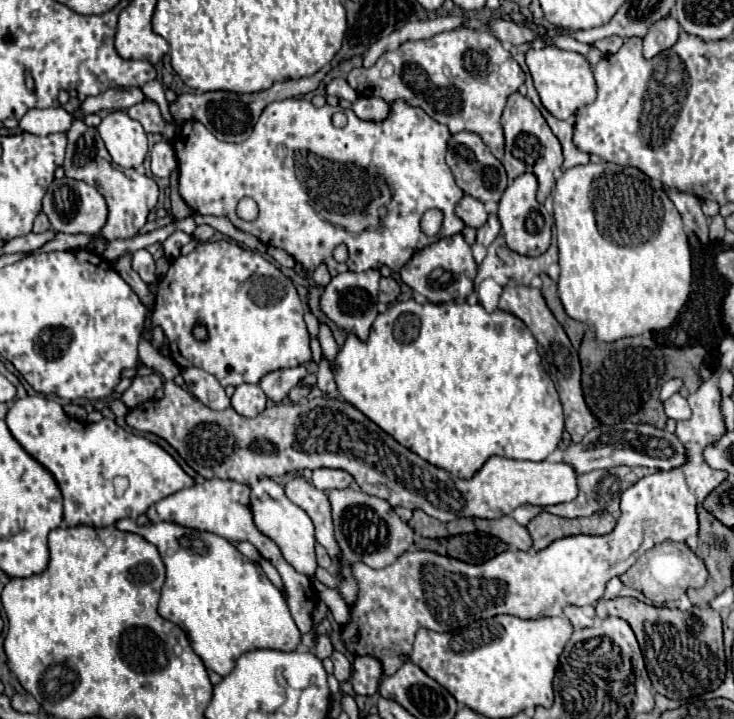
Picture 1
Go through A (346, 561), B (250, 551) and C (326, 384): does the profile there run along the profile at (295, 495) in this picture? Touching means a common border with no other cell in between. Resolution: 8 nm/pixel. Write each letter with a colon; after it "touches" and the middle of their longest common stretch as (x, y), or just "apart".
A: touches (333, 524)
B: apart
C: apart

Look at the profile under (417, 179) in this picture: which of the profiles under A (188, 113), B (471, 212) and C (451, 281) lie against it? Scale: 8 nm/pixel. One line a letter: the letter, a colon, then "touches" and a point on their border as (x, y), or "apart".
A: touches (251, 131)
B: touches (456, 212)
C: touches (424, 246)

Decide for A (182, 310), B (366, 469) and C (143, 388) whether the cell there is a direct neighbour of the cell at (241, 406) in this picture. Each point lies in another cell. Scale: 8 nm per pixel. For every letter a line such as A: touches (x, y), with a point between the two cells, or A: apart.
A: touches (248, 383)
B: touches (246, 416)
C: apart

